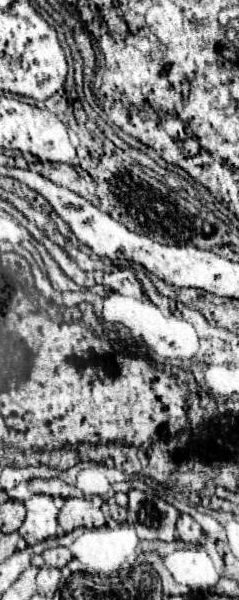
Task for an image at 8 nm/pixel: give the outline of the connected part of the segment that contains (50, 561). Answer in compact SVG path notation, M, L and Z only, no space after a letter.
M53 547L53 549L45 549L43 553L43 559L45 559L45 563L47 565L51 565L51 567L57 567L57 569L61 569L65 563L69 563L71 561L71 551L67 549L67 547Z

